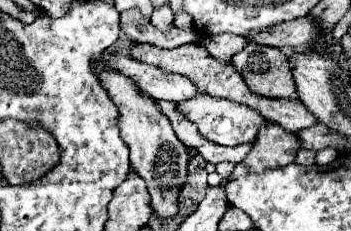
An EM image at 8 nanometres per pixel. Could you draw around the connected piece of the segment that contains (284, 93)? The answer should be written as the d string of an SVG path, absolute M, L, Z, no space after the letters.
M248 43L232 57L232 63L252 93L272 99L296 99L296 85L282 49Z

